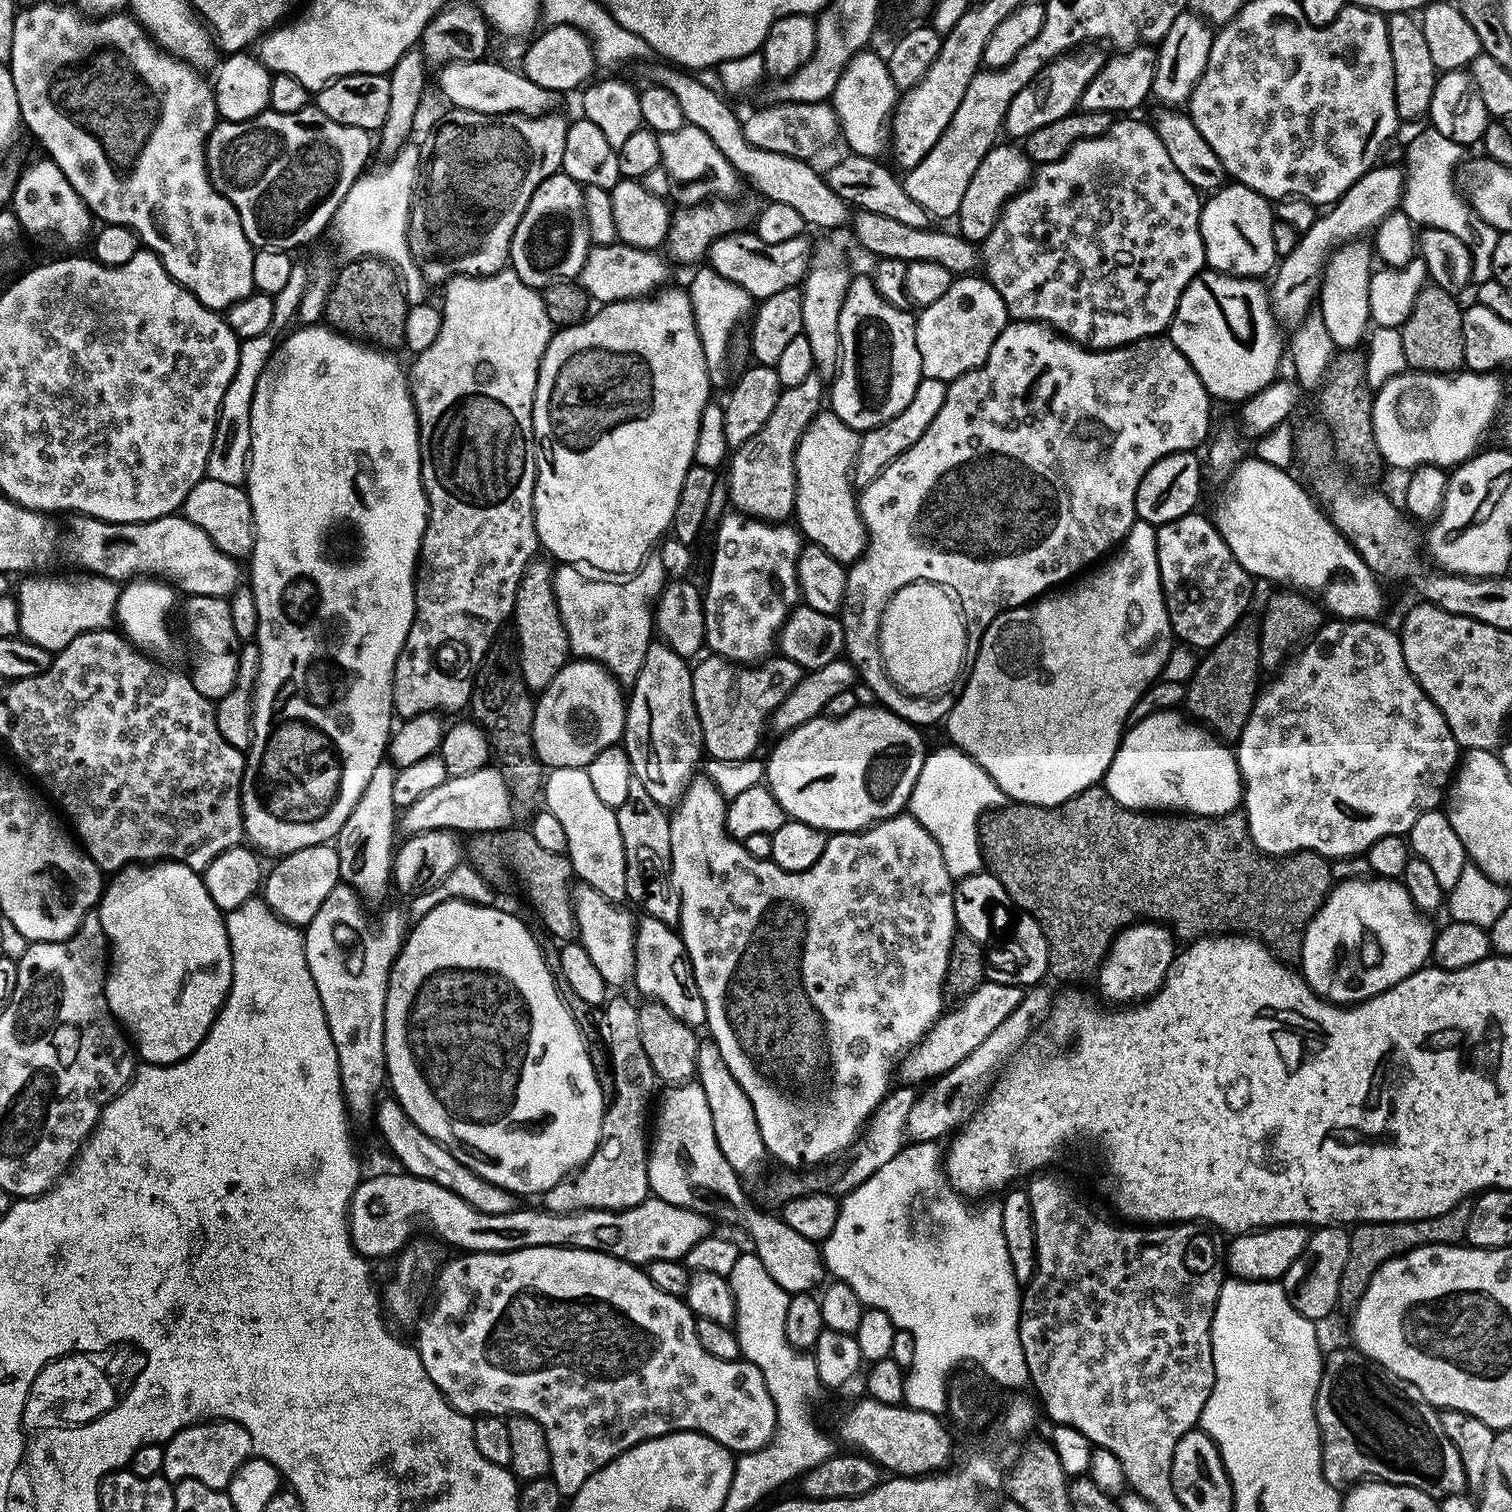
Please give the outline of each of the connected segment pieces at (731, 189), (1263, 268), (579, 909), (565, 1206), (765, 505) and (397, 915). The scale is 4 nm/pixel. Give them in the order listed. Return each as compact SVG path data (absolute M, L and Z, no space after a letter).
M685 123L684 127L673 132L661 132L658 136L660 142L660 163L670 178L670 196L676 199L680 206L693 206L713 200L733 199L732 195L739 190L742 184L741 177L736 175L734 166L710 142L706 130L698 130L693 124Z
M1232 182L1213 191L1200 209L1200 229L1207 267L1230 276L1267 277L1278 260L1272 240L1274 216L1271 207L1273 205L1265 197L1244 184Z
M577 883L572 890L572 905L576 911L578 942L590 954L594 967L613 989L633 979L636 970L636 925L624 906L617 907L590 884Z
M602 1136L592 1157L582 1166L584 1176L573 1172L559 1180L550 1190L542 1194L543 1211L566 1214L567 1212L586 1212L589 1208L619 1210L638 1206L649 1195L648 1149L650 1140L645 1136Z
M806 375L798 386L784 388L778 402L774 402L774 411L770 418L762 422L762 430L754 434L741 448L735 449L727 461L728 496L732 499L731 507L746 516L754 516L757 520L769 522L784 522L793 515L796 506L796 447L802 434L808 429L808 424L821 411L820 399L826 396L826 384L819 375Z
M339 882L303 929L310 978L314 978L326 1014L330 1038L338 1054L340 1088L353 1117L373 1115L381 1095L380 1083L383 1085L386 1080L384 1011L388 976L406 939L404 916L398 909L386 909L380 921L371 924L364 907L360 893L351 884Z

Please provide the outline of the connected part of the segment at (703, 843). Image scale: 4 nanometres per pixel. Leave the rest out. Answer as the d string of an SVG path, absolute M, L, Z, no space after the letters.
M704 774L693 776L680 803L670 812L670 879L674 888L680 882L692 882L692 878L696 876L696 872L692 872L692 866L708 866L710 860L714 860L714 864L728 860L738 860L744 864L750 859L752 855L743 843L728 834L728 827L724 824L727 813L726 798L716 789L714 782Z

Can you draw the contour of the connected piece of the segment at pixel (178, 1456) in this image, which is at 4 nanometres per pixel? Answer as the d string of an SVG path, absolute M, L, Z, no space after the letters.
M210 1420L183 1428L163 1445L163 1477L169 1482L197 1480L211 1488L227 1489L232 1475L253 1455L252 1439L241 1424L232 1420Z

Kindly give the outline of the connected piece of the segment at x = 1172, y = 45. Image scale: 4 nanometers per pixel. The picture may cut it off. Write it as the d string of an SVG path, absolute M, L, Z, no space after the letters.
M1186 10L1174 18L1174 26L1159 41L1156 52L1156 73L1154 74L1151 95L1160 99L1164 106L1184 106L1196 89L1201 74L1208 61L1212 49L1214 32L1211 27L1197 16L1195 12Z

